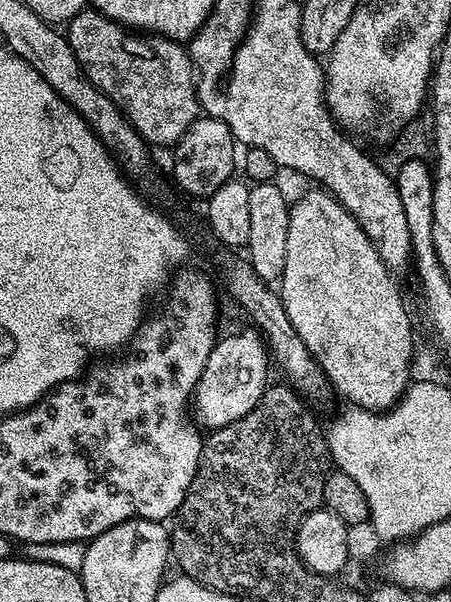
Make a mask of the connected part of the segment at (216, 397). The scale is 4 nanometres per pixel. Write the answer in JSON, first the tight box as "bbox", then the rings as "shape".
{"bbox":[192,330,272,429],"shape":[[[249,330],[236,335],[223,334],[215,342],[192,400],[192,419],[199,428],[217,429],[238,423],[262,399],[272,359],[263,336],[257,330]]]}

